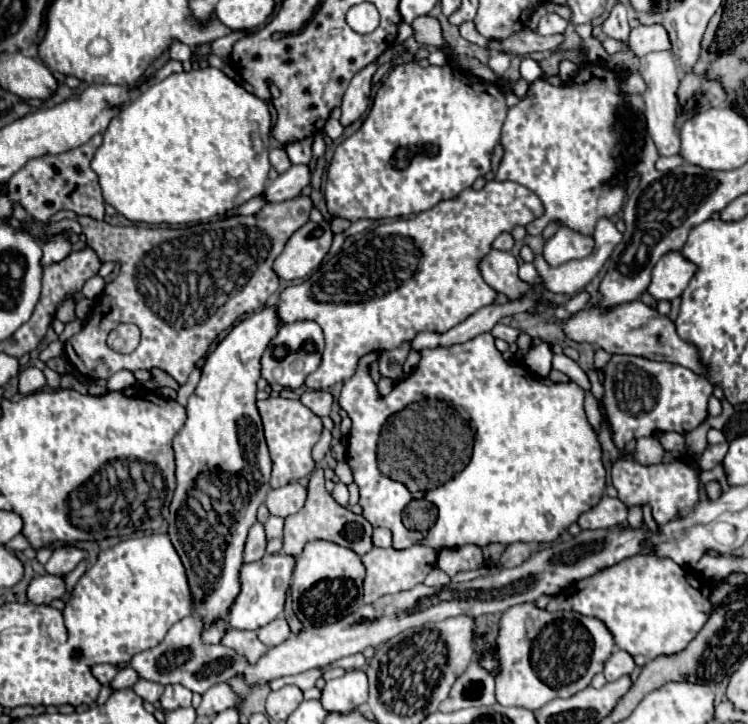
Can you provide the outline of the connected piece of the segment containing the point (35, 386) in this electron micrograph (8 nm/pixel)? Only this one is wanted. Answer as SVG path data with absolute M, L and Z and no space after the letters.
M27 367L19 373L19 393L29 395L29 393L39 391L43 385L45 385L45 375L39 369Z

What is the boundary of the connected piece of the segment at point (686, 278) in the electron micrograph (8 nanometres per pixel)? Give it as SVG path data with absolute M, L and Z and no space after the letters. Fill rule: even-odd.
M679 251L667 253L653 267L653 279L647 291L657 301L661 299L671 301L683 293L693 275L695 275L695 265L689 263Z

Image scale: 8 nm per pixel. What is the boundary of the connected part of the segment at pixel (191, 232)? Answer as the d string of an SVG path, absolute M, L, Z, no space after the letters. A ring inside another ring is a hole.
M299 195L291 201L265 205L257 215L243 217L227 217L211 223L181 227L113 227L105 221L95 221L91 217L79 217L83 233L87 237L87 245L97 251L101 261L117 261L121 265L119 275L107 283L103 295L97 299L85 327L81 333L73 335L65 343L65 355L77 367L77 371L85 377L93 379L109 379L113 373L121 369L137 371L137 369L165 369L179 385L183 385L193 371L195 363L207 355L209 345L217 339L217 335L229 329L241 315L249 313L249 309L263 309L267 297L279 289L279 277L273 273L273 261L283 251L289 237L309 221L309 211L313 203L309 197ZM119 323L135 323L141 329L139 347L129 353L113 353L107 347L105 339L111 329Z

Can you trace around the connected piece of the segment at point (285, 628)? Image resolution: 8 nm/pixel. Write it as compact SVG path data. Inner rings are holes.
M283 617L271 621L269 625L265 625L265 627L261 627L261 629L257 631L259 641L261 641L263 645L267 645L267 647L281 645L281 643L289 637L289 633L291 633L291 631L289 631L289 625L287 625L287 621L285 621Z

